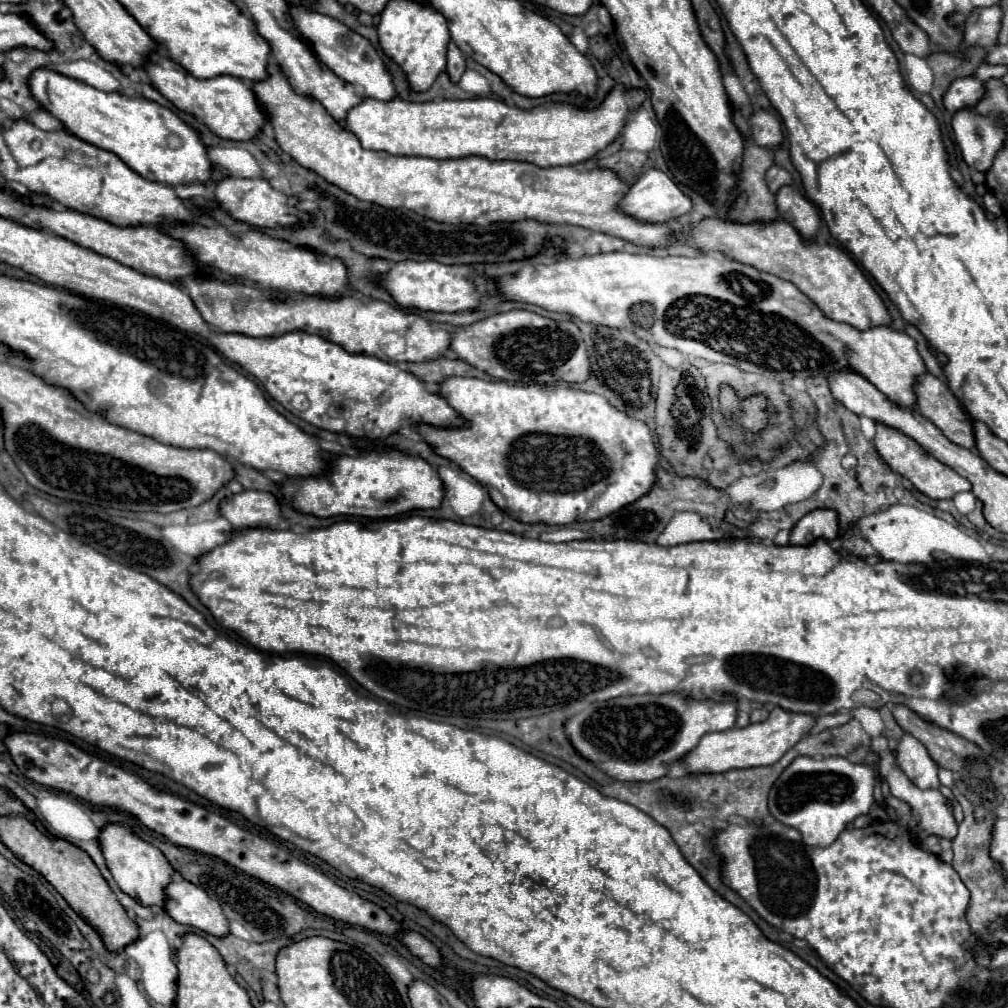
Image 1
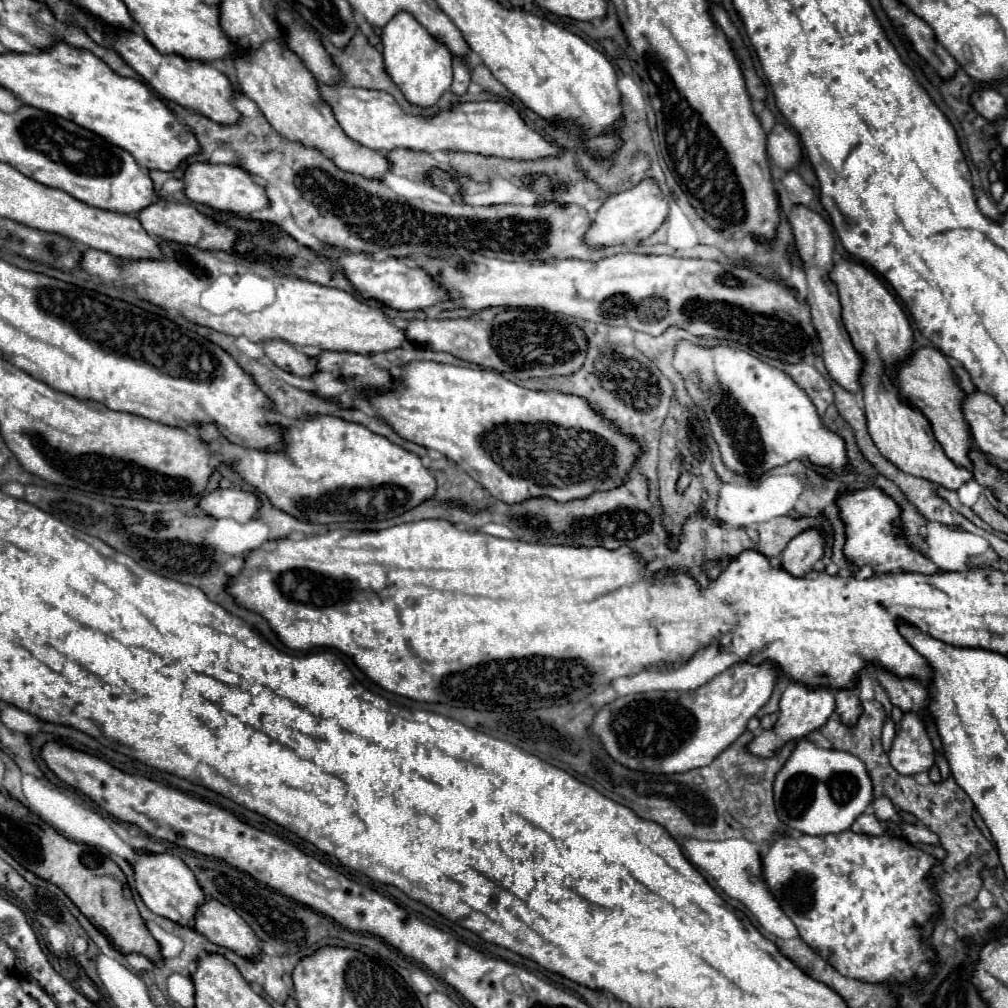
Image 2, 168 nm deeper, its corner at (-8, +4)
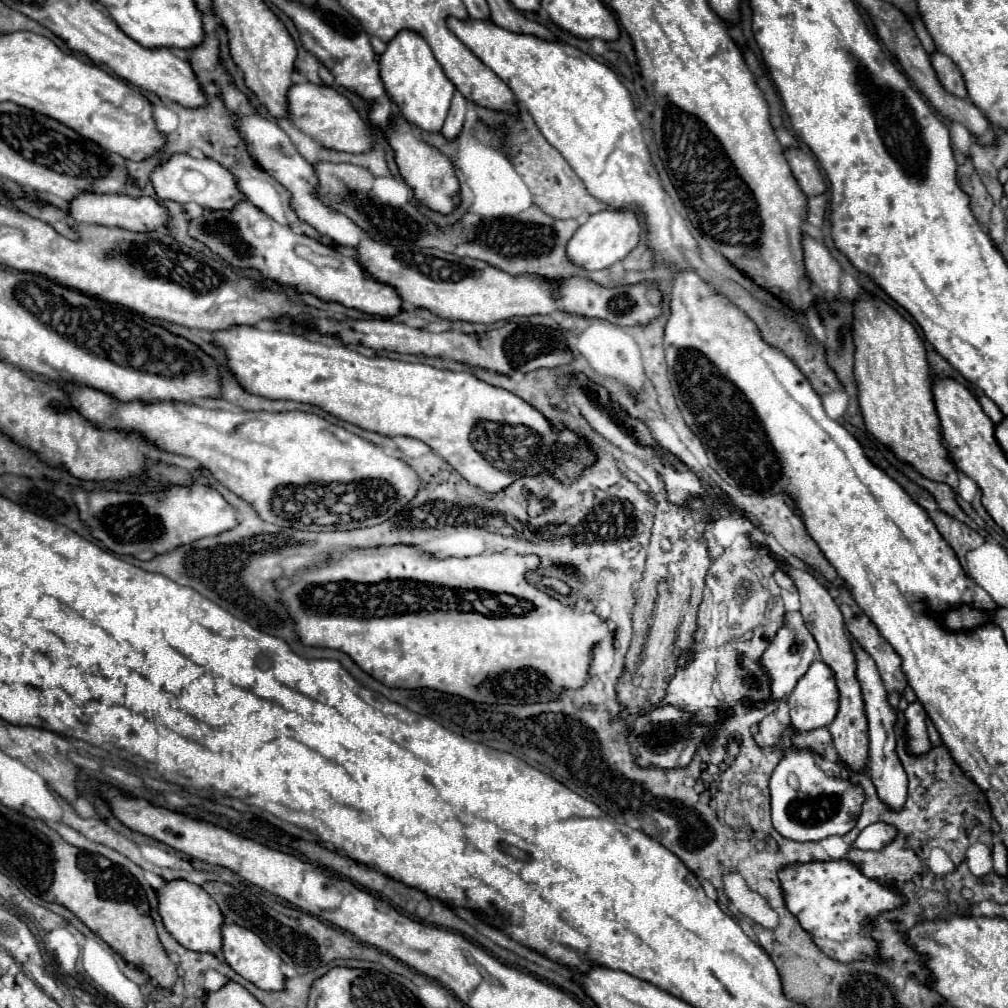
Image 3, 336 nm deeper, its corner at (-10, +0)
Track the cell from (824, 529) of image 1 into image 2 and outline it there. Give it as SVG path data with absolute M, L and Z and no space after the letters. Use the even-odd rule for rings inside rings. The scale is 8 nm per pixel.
M805 529L793 537L787 549L781 553L781 565L795 577L801 577L813 569L813 565L823 557L825 551L825 531Z

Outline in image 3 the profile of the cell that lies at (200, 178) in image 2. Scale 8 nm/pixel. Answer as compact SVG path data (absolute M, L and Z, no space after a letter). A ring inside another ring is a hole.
M171 155L167 161L159 163L151 171L151 183L159 199L171 199L177 203L193 201L197 205L209 207L209 209L231 209L235 203L245 199L241 191L237 189L235 177L231 171L221 167L213 159L195 159L191 155Z

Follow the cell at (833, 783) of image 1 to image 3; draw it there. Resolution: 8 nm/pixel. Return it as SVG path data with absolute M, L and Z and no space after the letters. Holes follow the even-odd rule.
M789 735L783 737L785 757L771 775L771 821L773 827L793 841L821 841L831 835L845 835L855 825L855 815L863 803L863 789L851 781L835 779L823 769L833 769L833 763L815 751L797 751Z

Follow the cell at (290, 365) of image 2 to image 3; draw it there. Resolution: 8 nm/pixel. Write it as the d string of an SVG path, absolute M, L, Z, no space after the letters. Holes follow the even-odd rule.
M235 325L211 335L213 343L225 351L231 373L247 393L267 399L287 399L317 405L329 415L357 427L389 437L405 435L419 439L439 453L449 465L453 465L469 483L483 487L487 493L501 491L507 487L507 483L513 483L523 475L537 475L543 469L553 471L561 483L571 483L579 471L595 461L583 437L569 429L561 433L553 431L547 419L543 419L543 415L539 415L539 411L535 411L529 403L505 389L479 381L473 373L467 371L445 371L431 365L403 363L379 355L365 357L353 347L341 345L339 341L321 343L305 335L263 331L251 325Z

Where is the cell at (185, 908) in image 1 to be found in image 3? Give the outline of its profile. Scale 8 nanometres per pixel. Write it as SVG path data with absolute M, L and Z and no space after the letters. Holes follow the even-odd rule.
M223 925L223 957L235 973L263 991L281 991L285 987L285 975L281 971L283 961L253 931L247 931L239 925Z

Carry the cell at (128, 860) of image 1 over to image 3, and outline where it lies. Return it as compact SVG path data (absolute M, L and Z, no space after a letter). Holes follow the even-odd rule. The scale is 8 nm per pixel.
M171 881L165 883L165 887L157 893L157 897L159 897L159 913L163 917L163 923L177 943L181 943L185 949L195 953L215 955L221 951L223 915L219 905L211 899L211 895L207 895L205 889L187 881Z

